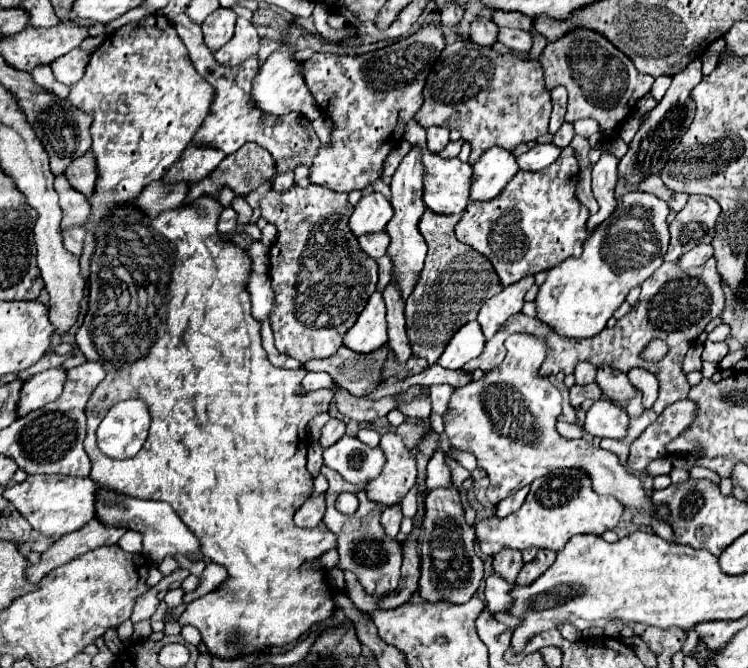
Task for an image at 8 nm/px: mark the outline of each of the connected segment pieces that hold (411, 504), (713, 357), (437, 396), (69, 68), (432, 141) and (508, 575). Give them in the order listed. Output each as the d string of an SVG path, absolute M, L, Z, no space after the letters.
M414 485L401 501L404 518L413 518L418 511L417 490L417 485Z
M710 340L704 342L702 360L708 360L708 362L716 362L718 364L726 354L728 354L728 344L726 342L710 342Z
M442 384L442 386L432 386L430 388L430 396L432 396L432 410L440 416L446 416L448 412L448 402L450 402L450 396L454 394L454 388L448 386L448 384Z
M74 48L66 56L60 56L58 60L54 60L50 66L52 66L56 80L70 86L84 76L88 62L90 62L90 52L82 48Z
M430 126L428 130L426 130L426 134L428 134L428 150L430 152L434 152L434 154L438 154L446 144L448 144L448 136L450 136L450 130L448 128L438 128L438 126Z
M504 548L502 552L498 552L498 556L494 556L494 572L504 580L508 580L510 584L516 582L516 576L522 570L522 564L524 564L522 554L514 552L512 548Z

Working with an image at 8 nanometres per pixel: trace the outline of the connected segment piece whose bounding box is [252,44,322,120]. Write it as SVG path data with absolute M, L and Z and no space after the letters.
M280 44L276 52L268 56L268 60L260 66L258 76L254 78L252 88L252 100L256 106L268 114L288 114L288 112L302 112L308 120L318 118L322 112L318 110L318 104L314 104L314 96L310 96L310 90L306 88L306 82L302 80L302 62L294 58L296 50L292 44Z

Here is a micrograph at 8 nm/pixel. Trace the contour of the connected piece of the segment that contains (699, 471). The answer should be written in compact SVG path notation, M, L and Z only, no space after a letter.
M694 466L694 468L690 470L690 478L694 478L694 480L708 478L708 480L712 480L712 482L720 482L720 476L718 476L716 472L712 472L712 470L708 470L708 468L702 468L702 466Z

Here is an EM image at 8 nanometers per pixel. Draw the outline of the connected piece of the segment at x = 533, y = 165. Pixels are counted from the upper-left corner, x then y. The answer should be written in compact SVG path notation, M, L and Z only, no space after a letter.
M552 142L536 144L532 150L528 150L526 154L522 154L518 158L518 166L520 166L520 170L544 170L560 156L560 152L562 150Z

